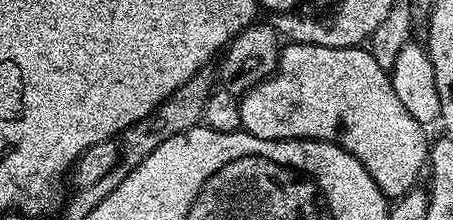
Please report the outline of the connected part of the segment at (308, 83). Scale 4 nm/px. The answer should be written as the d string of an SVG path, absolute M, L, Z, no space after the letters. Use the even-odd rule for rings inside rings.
M287 44L278 54L278 69L271 77L258 84L255 89L249 89L240 101L240 123L245 132L256 135L256 139L268 139L269 141L327 141L333 145L340 146L344 151L348 151L372 175L376 187L388 199L397 199L403 197L405 193L410 192L419 184L418 176L423 176L424 170L428 165L428 140L426 141L427 130L408 115L407 108L400 103L399 96L393 91L391 74L376 63L376 59L371 55L369 48L355 47L352 49L337 49L336 47L316 47L315 45L295 45Z

